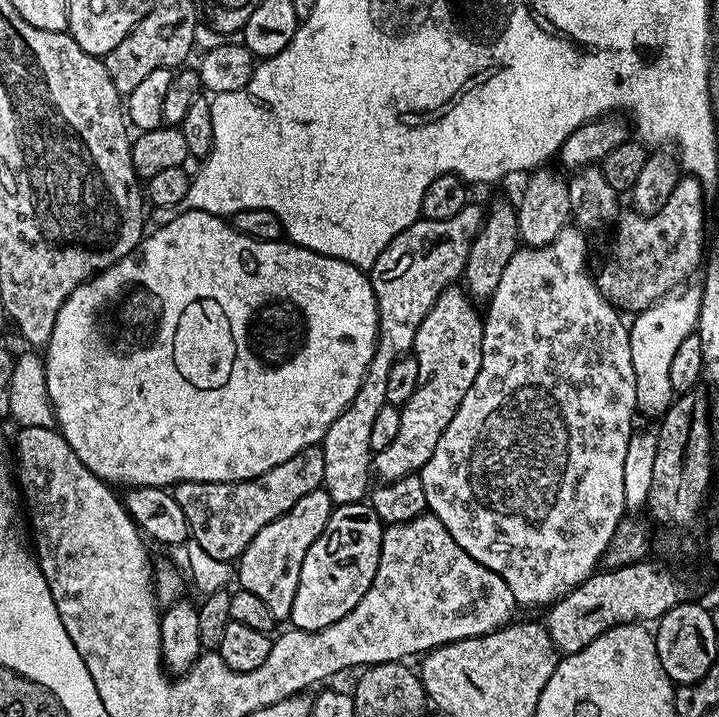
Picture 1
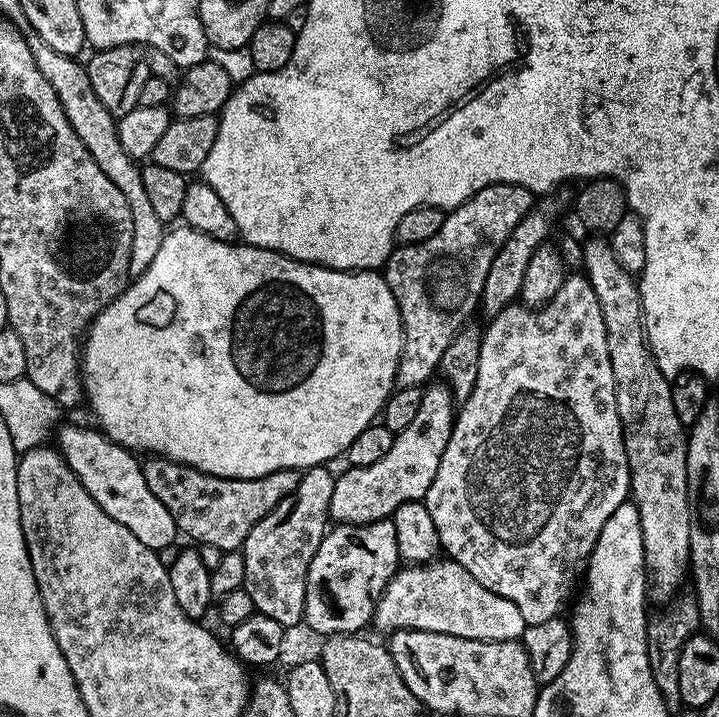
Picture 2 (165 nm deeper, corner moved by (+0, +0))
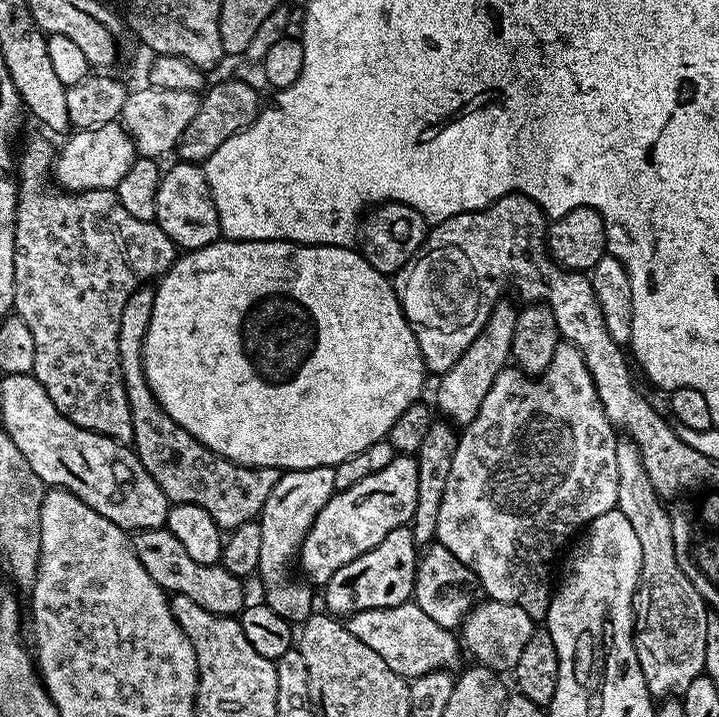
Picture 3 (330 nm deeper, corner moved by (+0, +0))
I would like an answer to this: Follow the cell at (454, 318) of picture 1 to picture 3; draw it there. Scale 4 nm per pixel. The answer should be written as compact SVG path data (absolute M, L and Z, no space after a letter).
M412 454L396 455L386 470L378 470L378 474L370 474L370 478L362 478L362 482L354 482L354 486L336 492L322 506L318 518L314 518L300 547L298 564L304 567L303 575L309 581L317 580L317 585L327 584L334 570L378 546L390 530L405 527L412 519L417 502L418 466Z

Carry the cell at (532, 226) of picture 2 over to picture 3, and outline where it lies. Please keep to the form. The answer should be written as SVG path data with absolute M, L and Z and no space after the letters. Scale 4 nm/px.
M497 302L493 306L490 318L482 326L478 338L474 338L474 342L466 346L462 358L458 358L458 362L454 362L454 366L450 366L450 370L439 377L435 407L438 412L440 407L439 415L453 425L467 426L476 417L482 406L482 398L486 398L490 386L494 384L494 378L502 369L509 367L518 308L517 305L504 303Z

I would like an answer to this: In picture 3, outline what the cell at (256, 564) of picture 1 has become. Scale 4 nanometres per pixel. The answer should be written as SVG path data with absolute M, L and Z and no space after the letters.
M334 467L294 468L280 475L277 485L270 491L270 496L266 499L258 517L262 532L262 548L259 551L256 567L258 569L258 577L260 576L261 582L264 583L262 600L263 603L268 605L270 610L274 610L274 614L278 614L283 620L288 621L293 626L303 625L304 621L313 615L314 608L312 608L312 592L307 588L309 585L303 579L300 579L300 581L292 577L292 564L294 568L294 561L300 555L300 547L314 522L314 518L318 518L322 506L326 506L326 502L335 492Z

